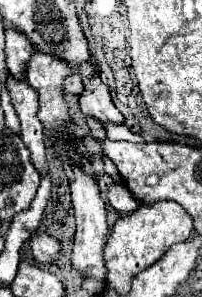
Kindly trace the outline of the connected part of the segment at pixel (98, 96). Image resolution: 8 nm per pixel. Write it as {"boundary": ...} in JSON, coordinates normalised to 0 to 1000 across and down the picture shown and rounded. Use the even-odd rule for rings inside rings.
{"boundary":[[[406,212],[396,259],[416,306],[396,320],[396,360],[416,387],[475,394],[495,414],[614,414],[604,380],[564,360],[535,293],[495,266],[495,226],[475,212]]]}

